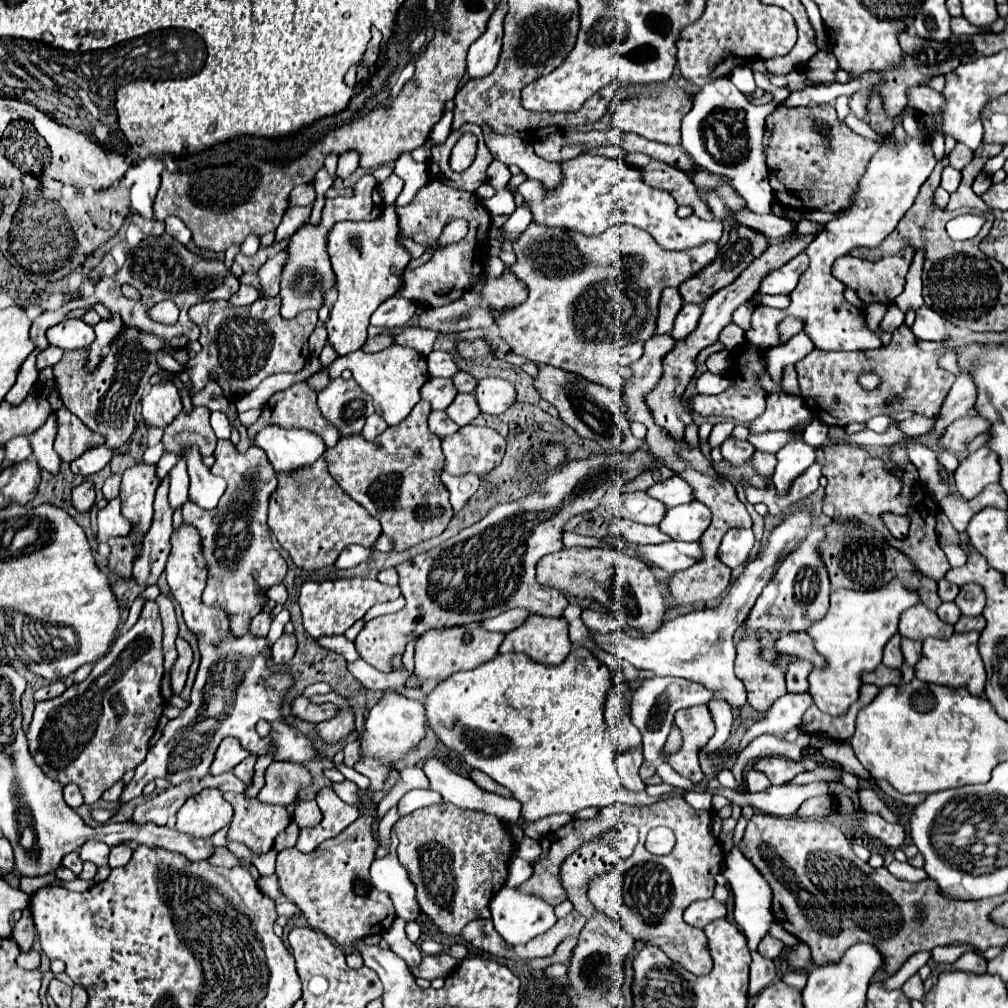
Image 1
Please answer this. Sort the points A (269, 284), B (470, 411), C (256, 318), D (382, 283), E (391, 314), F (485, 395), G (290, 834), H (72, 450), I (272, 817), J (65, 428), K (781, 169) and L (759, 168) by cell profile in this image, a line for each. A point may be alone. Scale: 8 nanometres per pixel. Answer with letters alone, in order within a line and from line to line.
A
B
C
D
E
F
G
H J
I
K
L

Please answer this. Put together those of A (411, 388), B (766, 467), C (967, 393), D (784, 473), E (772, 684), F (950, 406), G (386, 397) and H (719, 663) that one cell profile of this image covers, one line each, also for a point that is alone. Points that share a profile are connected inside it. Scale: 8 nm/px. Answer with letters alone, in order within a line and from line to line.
A G
B
C F
D
E
H

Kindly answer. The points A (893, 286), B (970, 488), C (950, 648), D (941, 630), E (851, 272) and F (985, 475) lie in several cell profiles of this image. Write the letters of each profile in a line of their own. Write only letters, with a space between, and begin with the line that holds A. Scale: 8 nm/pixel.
A E
B F
C
D

